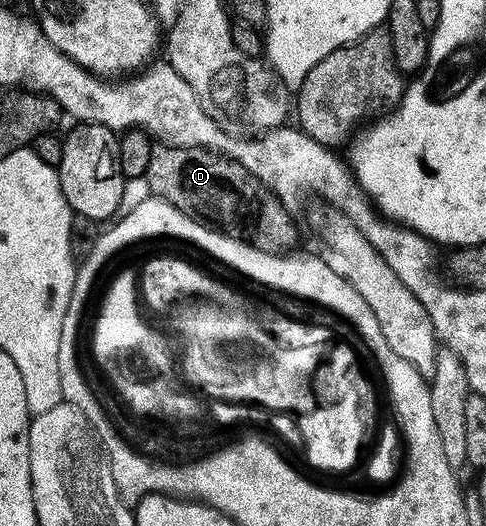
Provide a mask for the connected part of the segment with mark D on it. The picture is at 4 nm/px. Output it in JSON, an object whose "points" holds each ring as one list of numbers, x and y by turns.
{"points":[[155,143,151,146,146,177,151,196,169,202,194,221,222,231,228,237,238,237,265,253,286,254,295,241,295,225,287,206,226,153]]}

